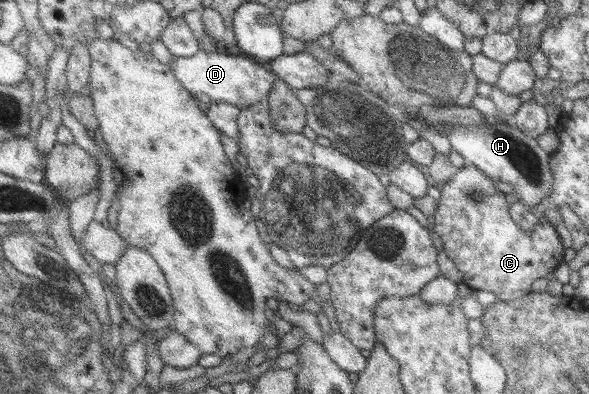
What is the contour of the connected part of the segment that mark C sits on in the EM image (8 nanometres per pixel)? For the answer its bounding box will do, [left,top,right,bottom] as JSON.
[434,164,564,302]

